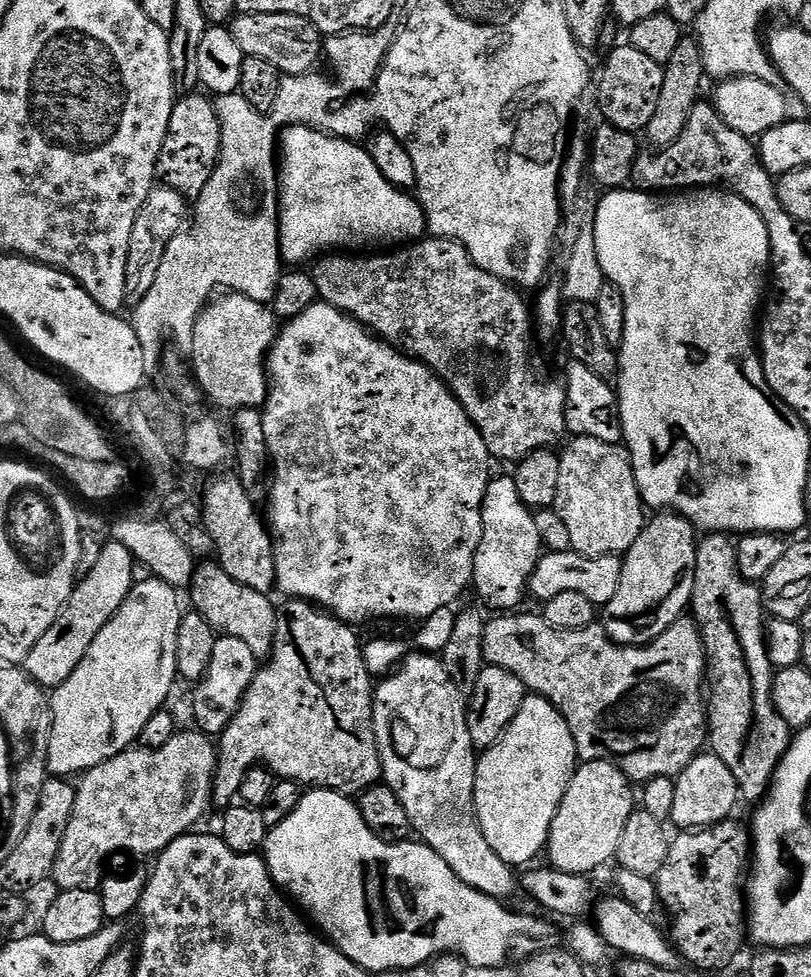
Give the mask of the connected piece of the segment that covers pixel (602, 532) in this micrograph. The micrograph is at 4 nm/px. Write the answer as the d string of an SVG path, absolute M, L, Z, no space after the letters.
M585 436L569 439L563 448L554 511L566 522L572 551L590 558L623 557L638 542L646 523L646 505L640 499L632 456L623 443L598 442L598 438Z

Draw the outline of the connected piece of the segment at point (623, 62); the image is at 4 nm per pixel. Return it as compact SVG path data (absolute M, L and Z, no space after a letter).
M624 42L604 60L600 68L600 81L595 81L596 104L600 107L603 119L618 130L640 134L647 129L654 110L658 110L658 94L662 94L664 65L654 62L647 54L634 50L632 45Z

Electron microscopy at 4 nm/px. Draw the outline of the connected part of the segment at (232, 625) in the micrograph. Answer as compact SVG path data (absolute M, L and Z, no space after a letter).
M204 562L197 567L196 573L192 575L191 592L191 607L198 614L202 614L206 622L210 622L216 633L246 642L246 646L250 646L250 650L256 655L257 661L267 661L274 646L277 605L271 604L265 593L250 590L250 586L242 586L242 582L234 582L234 578L223 572L216 562Z

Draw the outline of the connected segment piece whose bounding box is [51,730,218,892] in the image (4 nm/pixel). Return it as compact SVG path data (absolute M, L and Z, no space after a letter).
M191 730L192 732L177 731L174 738L170 738L170 742L166 742L166 746L161 748L141 748L133 746L126 752L120 752L114 758L110 758L106 762L102 762L98 766L94 766L89 772L83 773L82 779L79 781L76 789L76 797L74 798L74 814L70 814L70 826L66 826L66 838L62 838L62 850L58 850L58 862L54 862L54 870L51 879L56 880L56 888L59 891L66 890L97 890L102 879L102 871L100 867L104 864L107 856L112 856L115 852L137 852L140 856L155 857L163 852L166 846L170 846L170 842L174 842L180 836L187 836L193 831L192 828L204 815L208 812L208 804L213 803L212 799L212 783L214 782L214 774L216 773L216 754L217 745L214 743L213 737L205 736L199 730Z

